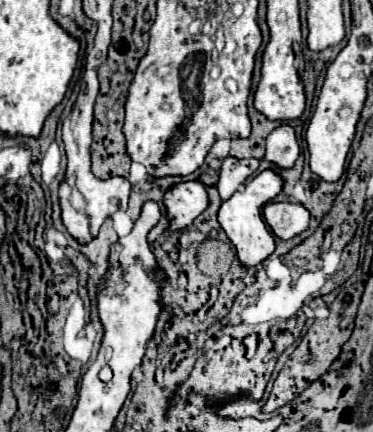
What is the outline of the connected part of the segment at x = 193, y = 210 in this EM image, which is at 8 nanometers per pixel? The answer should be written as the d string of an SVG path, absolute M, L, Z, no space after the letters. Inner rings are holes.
M199 179L177 183L165 191L163 205L169 219L167 231L181 231L189 227L208 206L205 185Z

